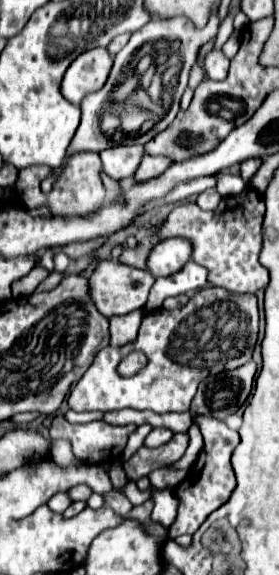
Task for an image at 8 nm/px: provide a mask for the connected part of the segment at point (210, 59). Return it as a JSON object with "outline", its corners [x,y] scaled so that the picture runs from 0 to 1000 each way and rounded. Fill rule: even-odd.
{"outline":[[[760,85],[731,99],[731,120],[753,137],[796,141],[817,127],[817,113],[824,113],[824,103],[796,92],[796,85]]]}

